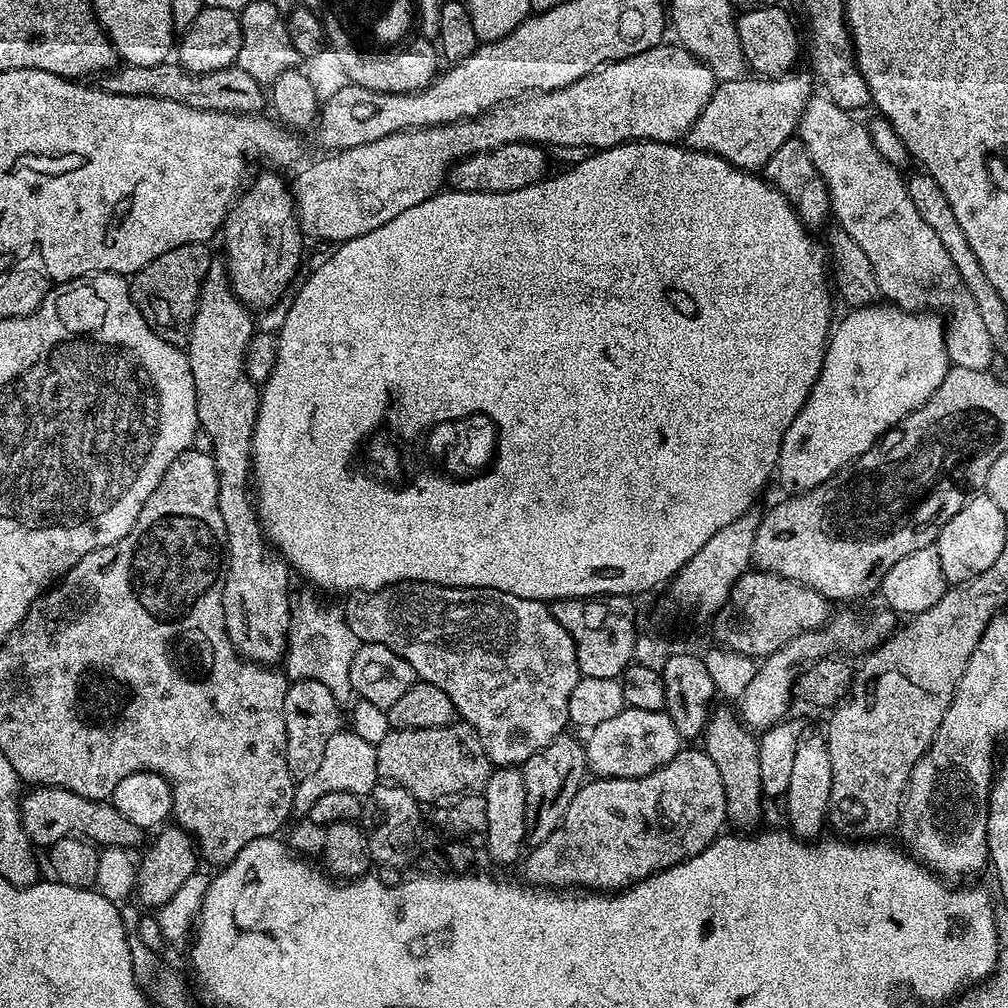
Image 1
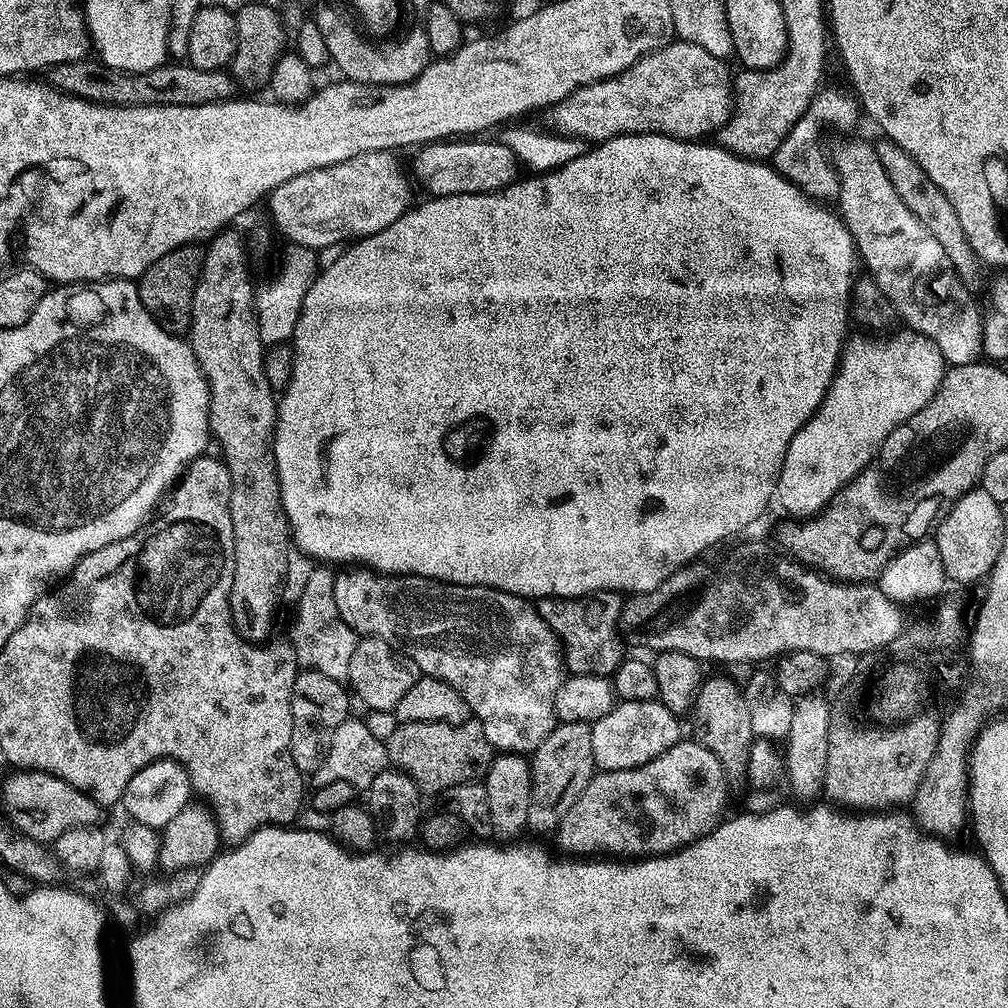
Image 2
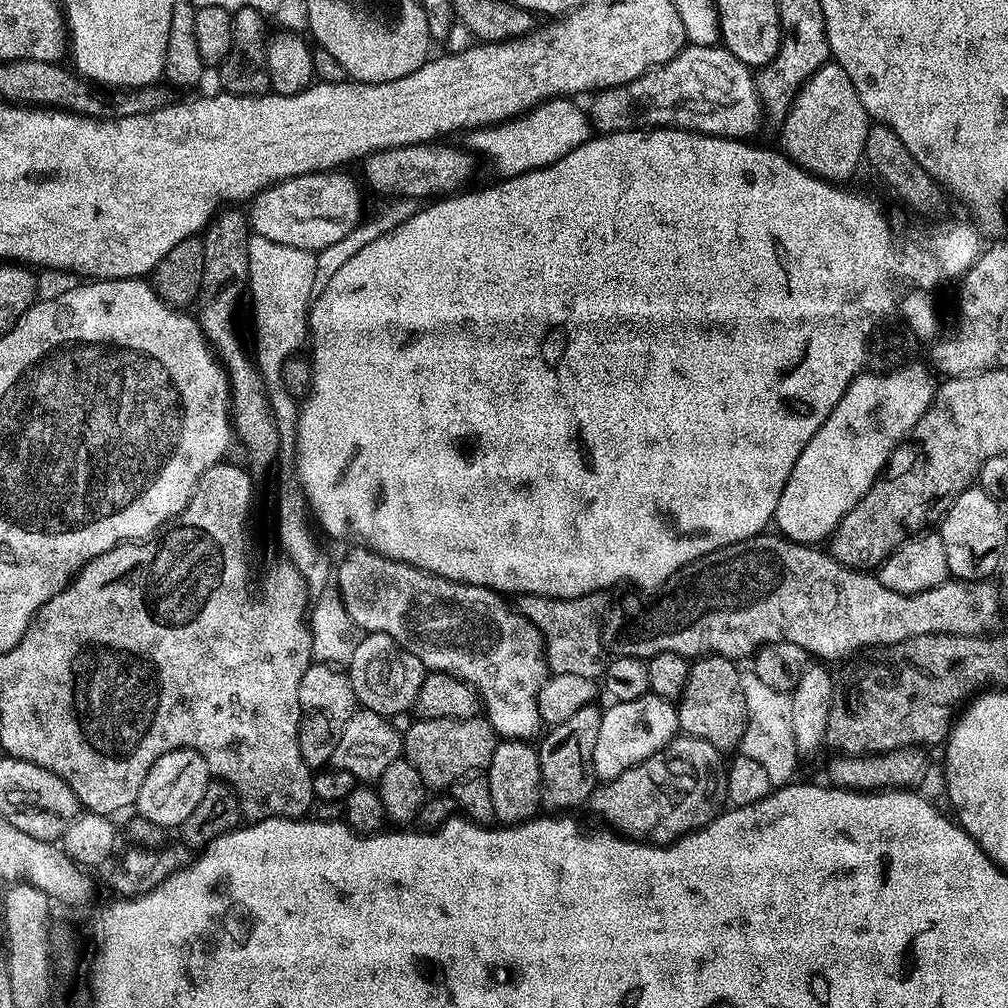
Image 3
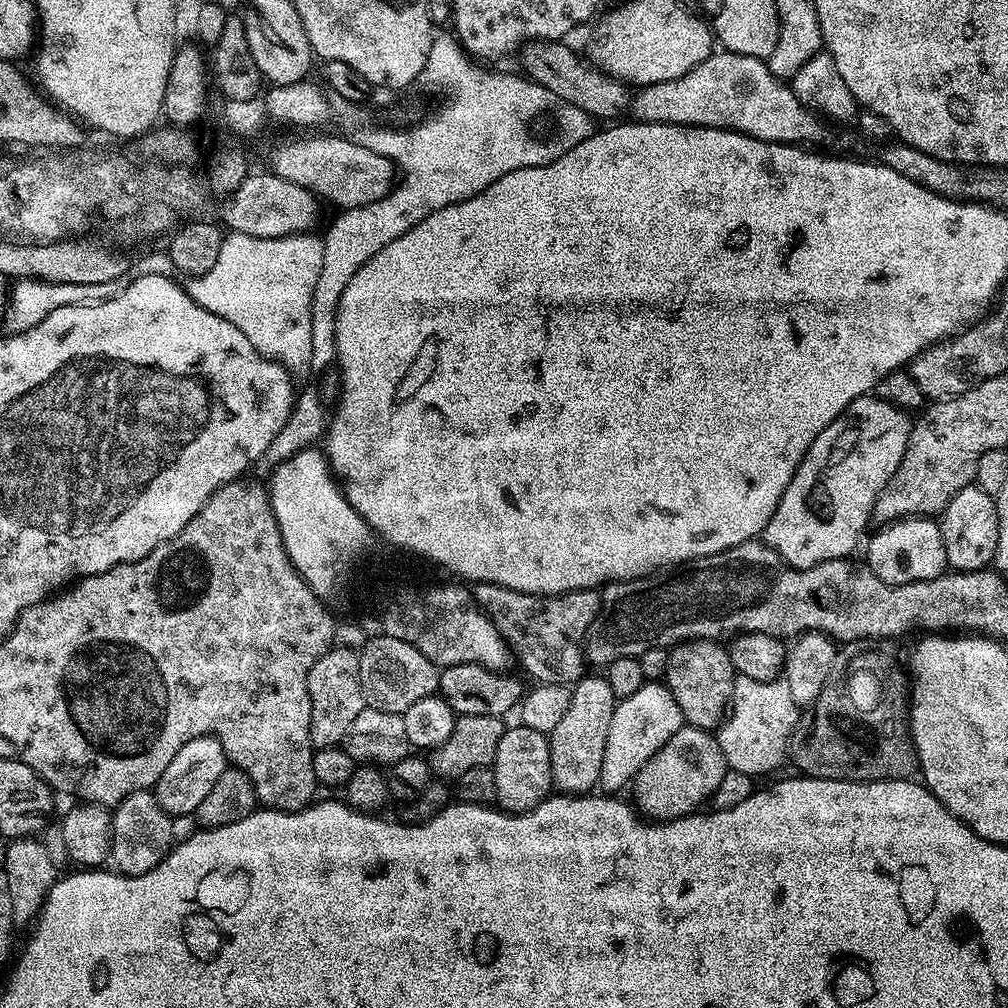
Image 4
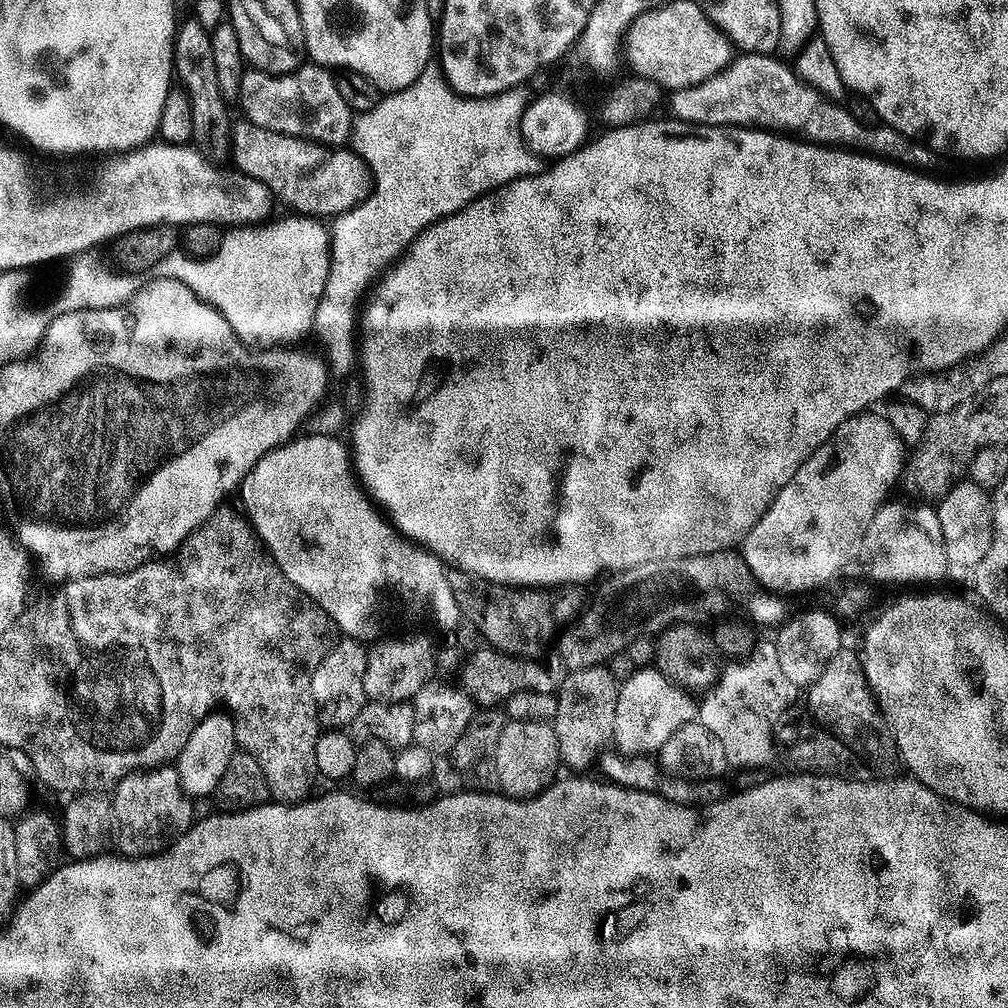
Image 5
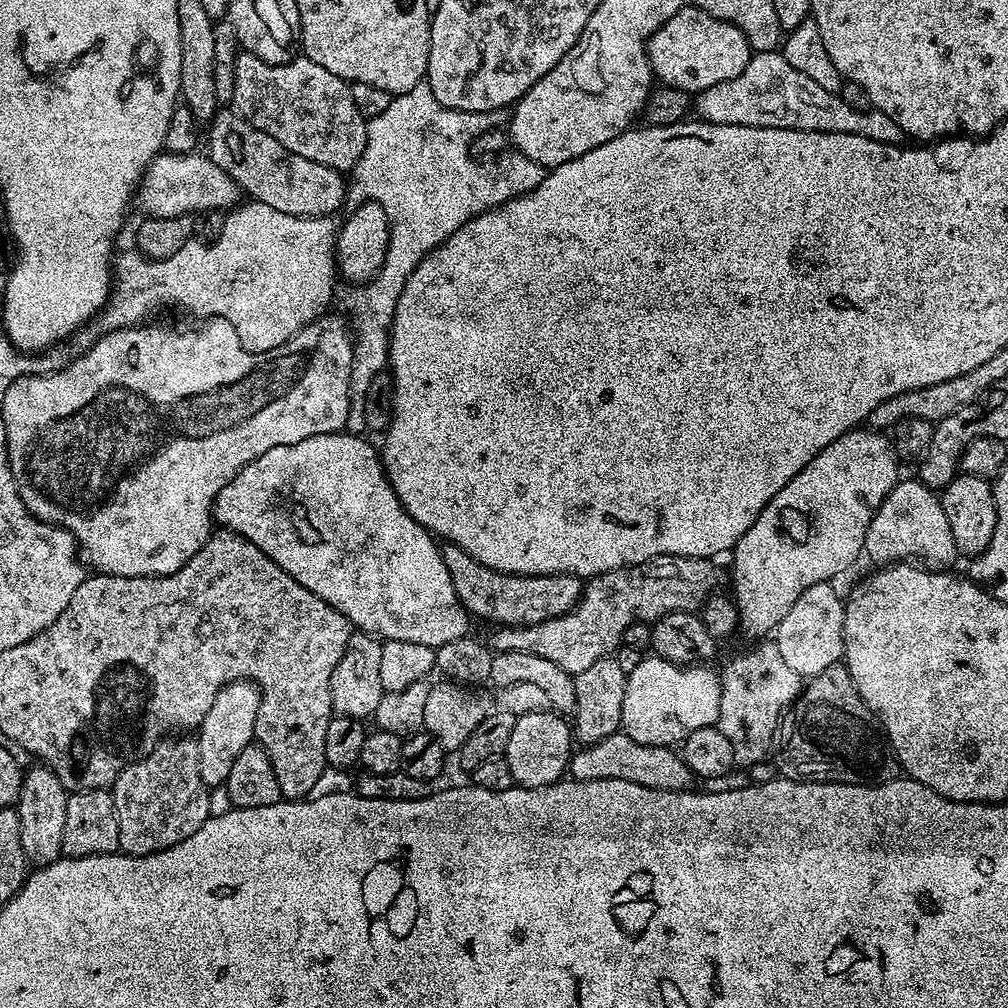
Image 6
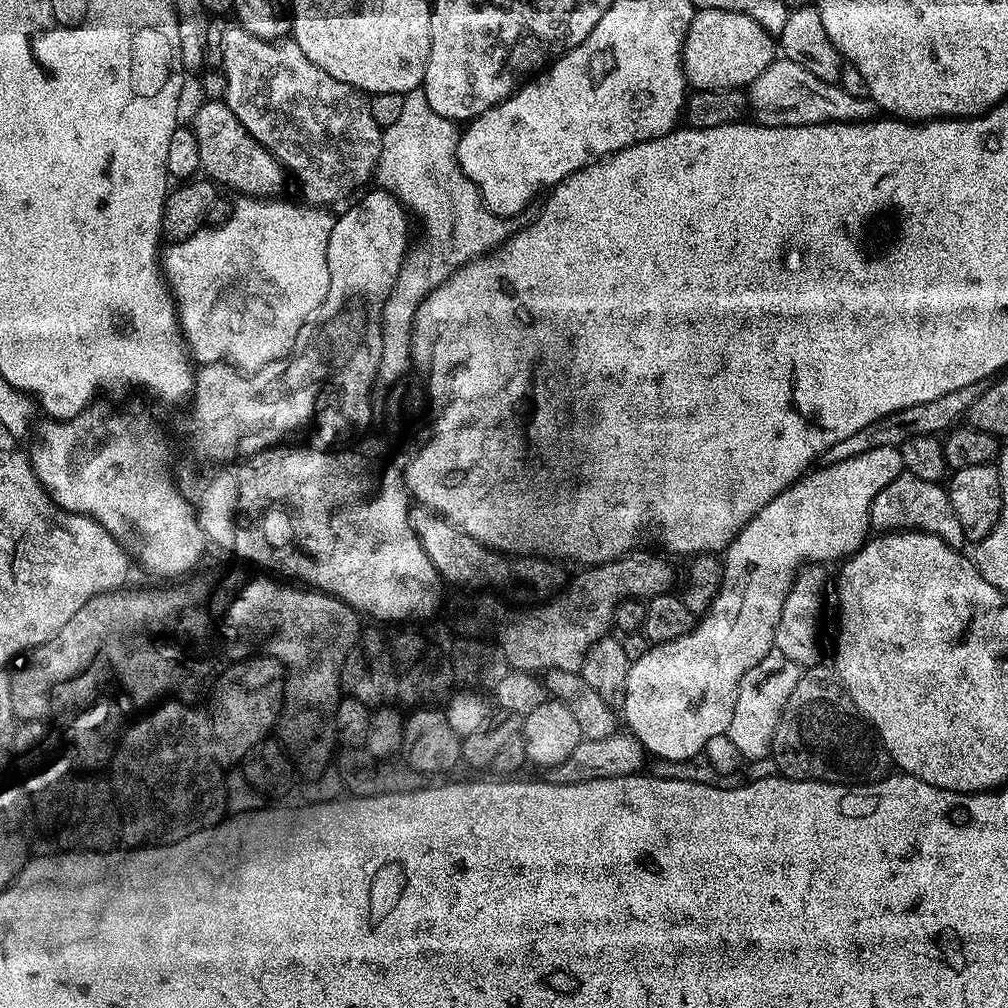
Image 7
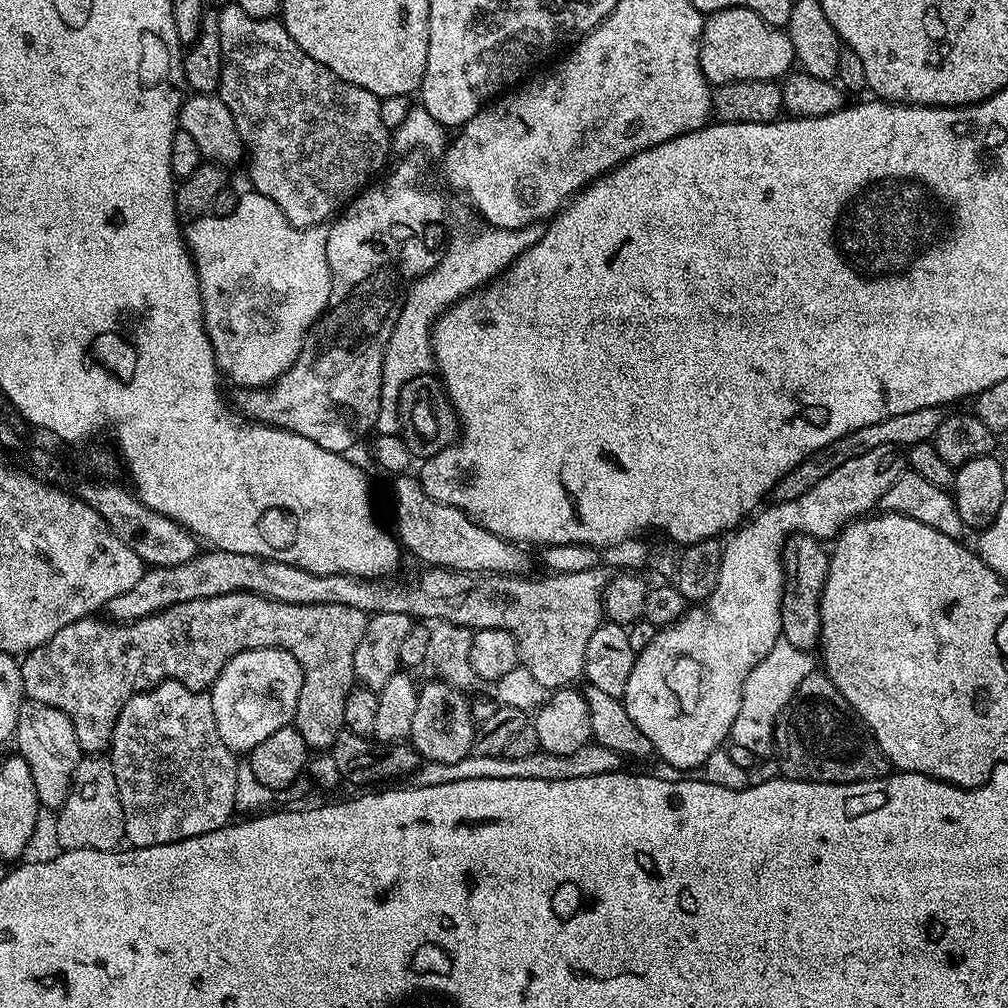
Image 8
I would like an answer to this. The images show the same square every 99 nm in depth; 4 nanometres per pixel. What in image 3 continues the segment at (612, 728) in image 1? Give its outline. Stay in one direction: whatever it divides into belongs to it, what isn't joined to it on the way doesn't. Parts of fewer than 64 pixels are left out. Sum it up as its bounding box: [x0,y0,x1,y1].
[592,694,680,782]

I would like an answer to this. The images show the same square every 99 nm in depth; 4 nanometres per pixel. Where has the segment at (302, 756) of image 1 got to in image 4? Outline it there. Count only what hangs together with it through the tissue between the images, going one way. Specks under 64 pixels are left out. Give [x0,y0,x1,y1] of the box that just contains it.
[308,646,366,749]

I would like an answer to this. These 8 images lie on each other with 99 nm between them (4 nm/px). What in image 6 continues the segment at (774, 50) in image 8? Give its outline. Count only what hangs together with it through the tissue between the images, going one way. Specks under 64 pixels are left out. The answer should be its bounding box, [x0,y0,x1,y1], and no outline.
[648,6,753,94]

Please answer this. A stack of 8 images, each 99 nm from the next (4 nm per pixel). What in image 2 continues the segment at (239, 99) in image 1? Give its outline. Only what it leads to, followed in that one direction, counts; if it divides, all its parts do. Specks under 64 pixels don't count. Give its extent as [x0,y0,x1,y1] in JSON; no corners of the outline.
[47,58,238,108]

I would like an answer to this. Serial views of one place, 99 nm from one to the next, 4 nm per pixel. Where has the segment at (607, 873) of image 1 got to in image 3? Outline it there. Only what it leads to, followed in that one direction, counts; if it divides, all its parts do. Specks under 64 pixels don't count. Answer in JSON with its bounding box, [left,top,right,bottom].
[590,734,727,846]

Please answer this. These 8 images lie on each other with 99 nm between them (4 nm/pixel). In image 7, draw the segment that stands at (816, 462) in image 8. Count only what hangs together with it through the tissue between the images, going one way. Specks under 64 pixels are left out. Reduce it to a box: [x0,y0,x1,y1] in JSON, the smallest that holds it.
[826,383,984,461]

